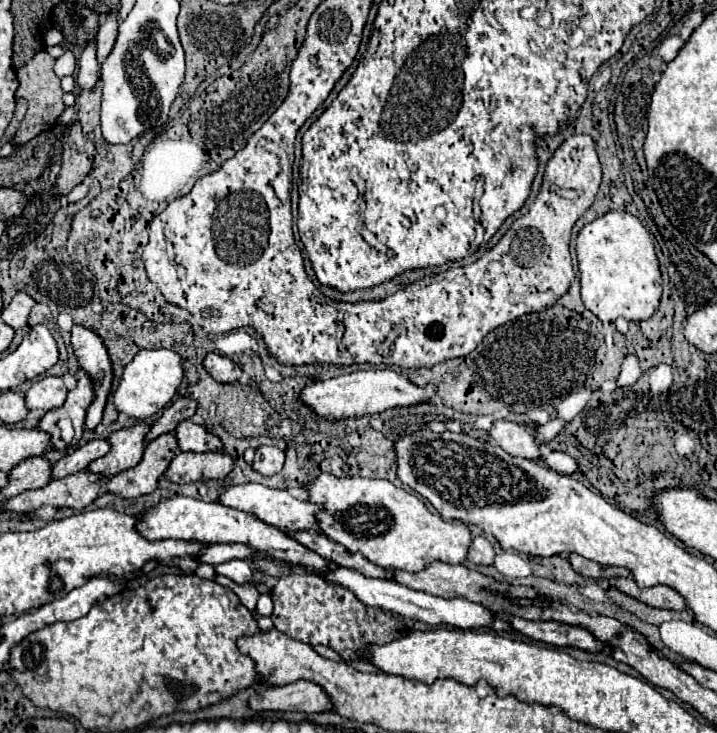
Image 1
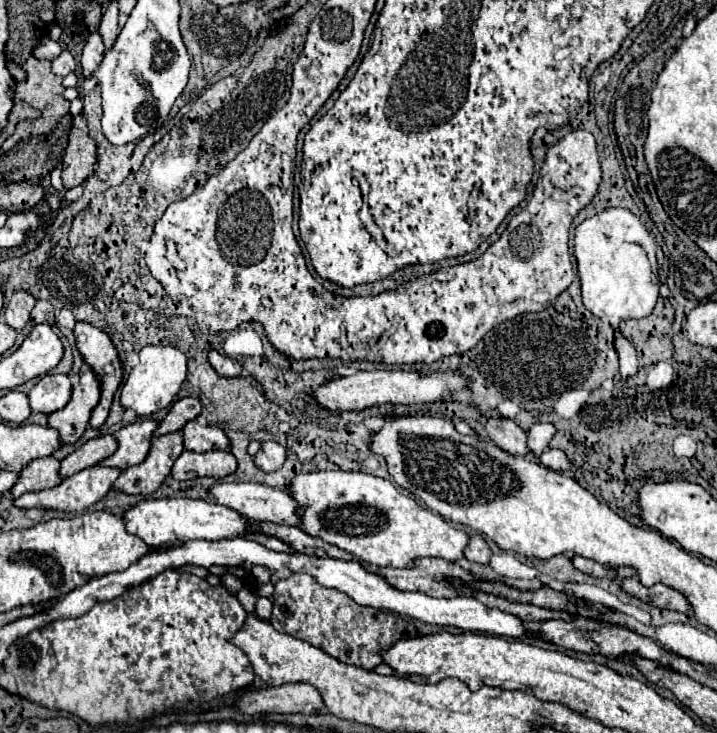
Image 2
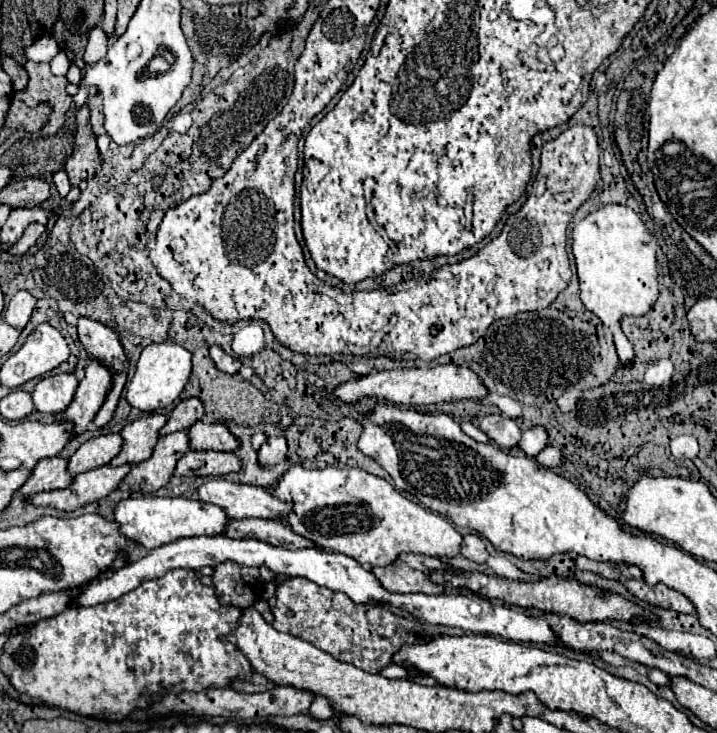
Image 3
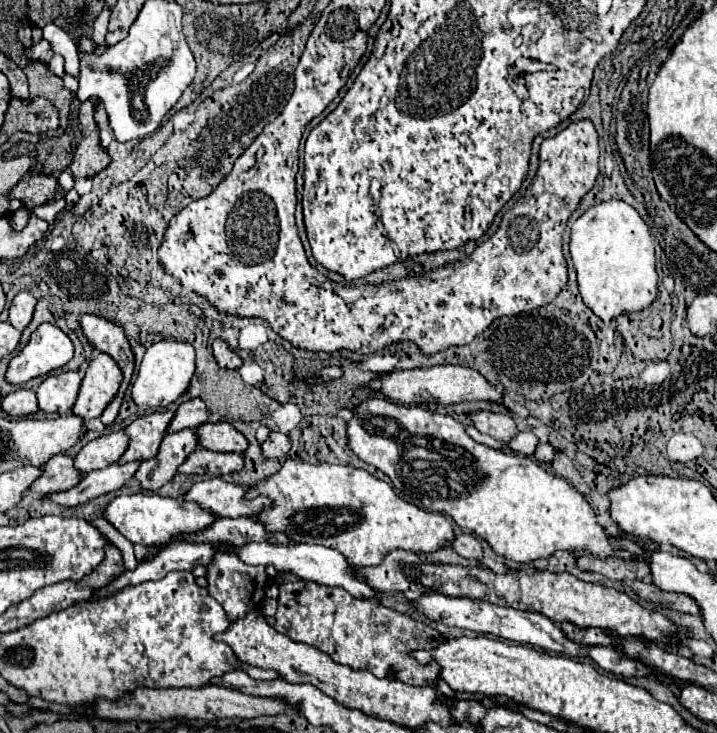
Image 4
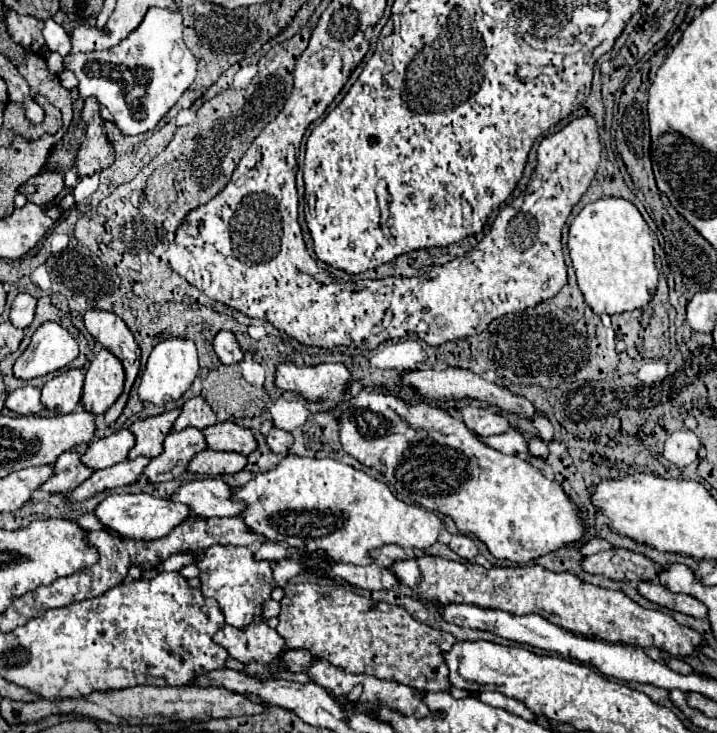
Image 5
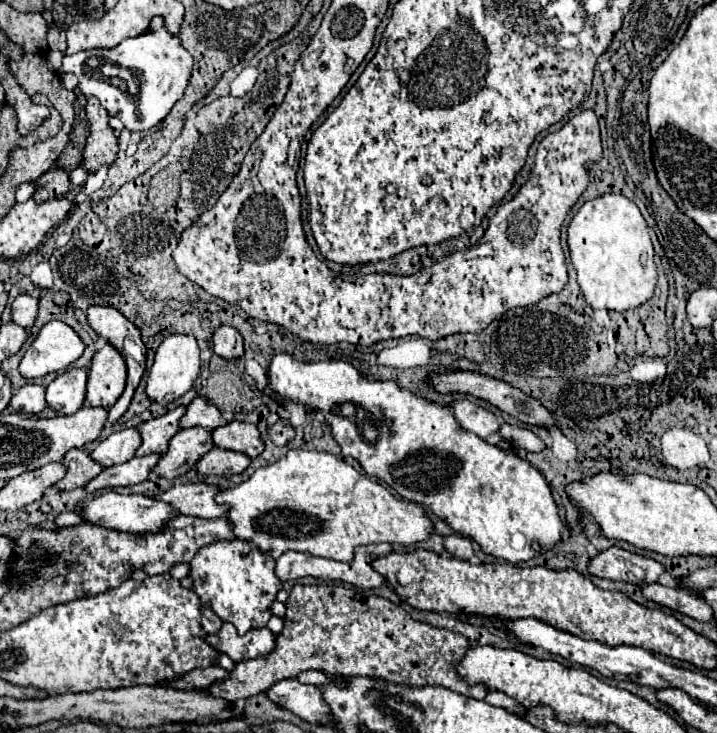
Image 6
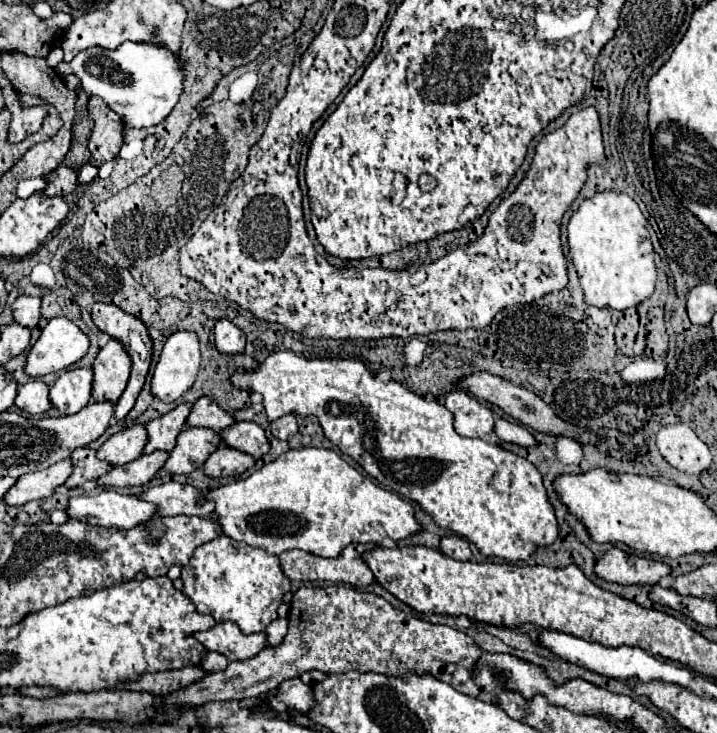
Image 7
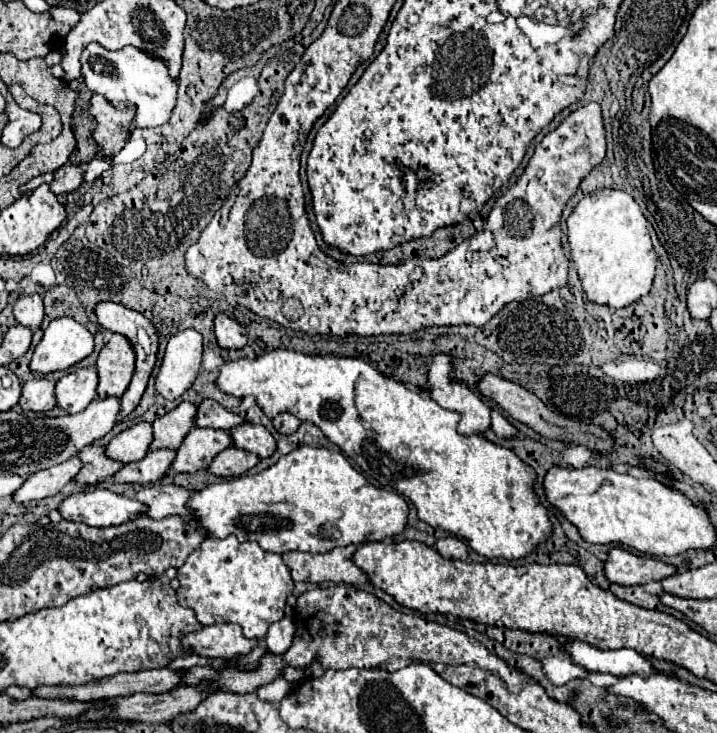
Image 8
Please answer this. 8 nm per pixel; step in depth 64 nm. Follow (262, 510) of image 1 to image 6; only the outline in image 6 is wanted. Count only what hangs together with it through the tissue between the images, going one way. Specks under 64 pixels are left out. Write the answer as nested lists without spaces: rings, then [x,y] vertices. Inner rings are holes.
[[[196,482],[172,486],[166,492],[158,492],[154,498],[172,504],[180,514],[198,518],[220,518],[228,514],[228,508],[216,504],[216,494],[220,494],[220,486]]]

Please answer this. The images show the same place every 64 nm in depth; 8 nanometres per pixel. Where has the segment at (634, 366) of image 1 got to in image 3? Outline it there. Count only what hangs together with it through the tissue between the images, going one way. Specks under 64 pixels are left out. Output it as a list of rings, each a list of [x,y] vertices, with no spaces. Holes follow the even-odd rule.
[[[608,204],[598,208],[596,212],[588,214],[584,220],[580,220],[572,230],[572,252],[578,266],[578,280],[582,290],[582,302],[584,306],[594,312],[614,334],[616,340],[616,352],[620,358],[620,366],[634,364],[634,350],[632,344],[624,338],[620,332],[620,318],[624,316],[644,316],[654,302],[658,300],[658,270],[656,270],[656,240],[644,226],[644,222],[638,218],[638,214],[632,208],[620,206],[620,204]]]

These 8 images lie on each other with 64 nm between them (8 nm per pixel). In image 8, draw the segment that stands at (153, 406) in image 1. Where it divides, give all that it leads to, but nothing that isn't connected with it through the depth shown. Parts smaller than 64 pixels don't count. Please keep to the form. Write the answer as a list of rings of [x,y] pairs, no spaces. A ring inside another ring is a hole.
[[[182,330],[168,340],[156,376],[156,392],[166,400],[180,398],[196,380],[202,362],[202,336]]]

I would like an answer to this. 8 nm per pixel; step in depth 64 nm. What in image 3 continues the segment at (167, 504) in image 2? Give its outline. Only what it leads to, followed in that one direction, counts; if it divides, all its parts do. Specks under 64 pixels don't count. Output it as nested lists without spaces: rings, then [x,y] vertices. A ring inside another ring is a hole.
[[[140,496],[128,498],[116,504],[114,520],[120,524],[120,530],[126,538],[136,540],[144,548],[152,550],[164,544],[170,544],[178,538],[190,536],[218,536],[230,522],[230,516],[214,504],[204,504],[200,500],[188,498],[158,498],[158,496]]]

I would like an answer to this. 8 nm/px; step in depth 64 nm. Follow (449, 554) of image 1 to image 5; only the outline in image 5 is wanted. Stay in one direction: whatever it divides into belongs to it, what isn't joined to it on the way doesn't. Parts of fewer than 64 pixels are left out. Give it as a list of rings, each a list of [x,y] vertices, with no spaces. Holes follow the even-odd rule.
[[[288,454],[274,470],[258,474],[246,486],[238,488],[234,492],[234,500],[242,500],[248,504],[242,512],[242,518],[246,520],[248,528],[266,536],[268,540],[288,546],[306,546],[308,550],[324,550],[336,562],[348,564],[370,564],[370,552],[384,544],[426,550],[438,540],[440,532],[444,530],[444,522],[438,514],[422,506],[412,506],[398,500],[384,482],[370,478],[362,470],[356,470],[332,458],[300,458]]]

